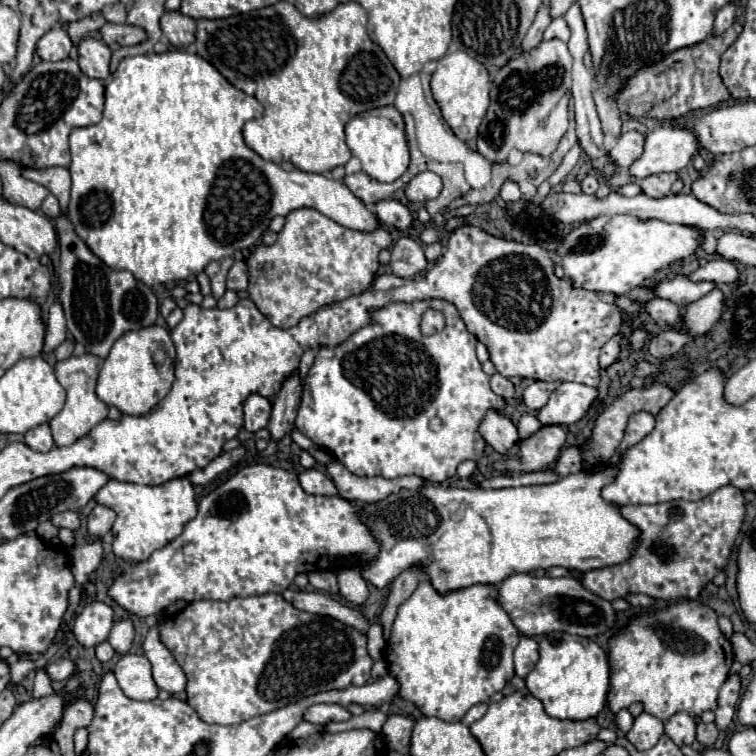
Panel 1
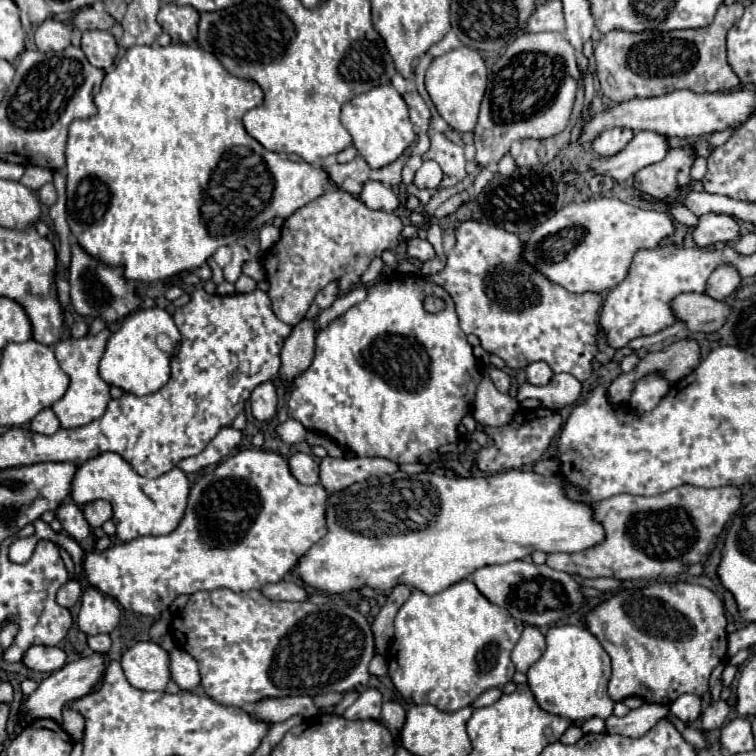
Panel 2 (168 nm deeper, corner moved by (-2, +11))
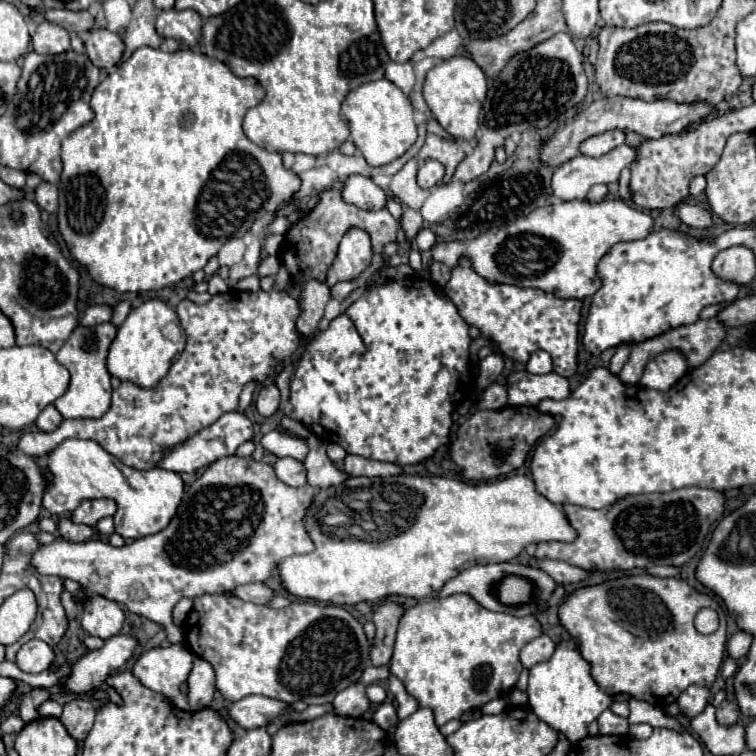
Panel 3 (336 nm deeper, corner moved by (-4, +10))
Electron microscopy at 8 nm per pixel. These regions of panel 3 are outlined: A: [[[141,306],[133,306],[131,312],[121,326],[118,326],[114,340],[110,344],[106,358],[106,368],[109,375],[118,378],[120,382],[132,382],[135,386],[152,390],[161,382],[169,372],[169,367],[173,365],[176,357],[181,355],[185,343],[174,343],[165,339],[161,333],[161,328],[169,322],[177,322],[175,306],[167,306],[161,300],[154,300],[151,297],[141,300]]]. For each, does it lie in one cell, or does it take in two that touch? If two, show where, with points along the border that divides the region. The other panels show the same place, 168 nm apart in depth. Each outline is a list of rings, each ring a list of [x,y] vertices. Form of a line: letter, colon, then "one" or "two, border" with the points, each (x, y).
A: one

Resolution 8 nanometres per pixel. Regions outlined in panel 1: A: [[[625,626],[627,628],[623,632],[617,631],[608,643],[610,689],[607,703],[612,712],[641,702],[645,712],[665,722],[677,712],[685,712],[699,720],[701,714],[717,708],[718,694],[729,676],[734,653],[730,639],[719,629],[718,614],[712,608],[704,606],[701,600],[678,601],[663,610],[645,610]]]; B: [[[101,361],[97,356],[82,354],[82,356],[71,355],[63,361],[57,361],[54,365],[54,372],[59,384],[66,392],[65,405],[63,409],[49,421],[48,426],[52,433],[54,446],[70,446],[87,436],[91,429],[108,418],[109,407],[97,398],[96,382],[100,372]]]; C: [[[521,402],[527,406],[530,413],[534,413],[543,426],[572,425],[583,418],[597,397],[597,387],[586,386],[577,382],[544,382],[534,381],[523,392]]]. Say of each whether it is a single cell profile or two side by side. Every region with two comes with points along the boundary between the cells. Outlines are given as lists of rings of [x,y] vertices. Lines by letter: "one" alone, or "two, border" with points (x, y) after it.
A: one
B: one
C: two, border (558, 383), (544, 406), (535, 414)

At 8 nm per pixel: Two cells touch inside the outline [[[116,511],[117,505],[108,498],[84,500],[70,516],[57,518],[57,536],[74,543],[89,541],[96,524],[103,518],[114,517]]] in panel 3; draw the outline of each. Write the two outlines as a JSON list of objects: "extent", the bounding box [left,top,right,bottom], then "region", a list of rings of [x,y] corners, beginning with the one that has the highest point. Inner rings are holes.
[{"extent":[69,498,117,528],"region":[[[108,498],[84,500],[69,517],[77,524],[85,524],[95,528],[101,519],[114,517],[116,511],[117,505]]]},{"extent":[57,516,95,543],"region":[[[69,516],[57,518],[57,523],[57,536],[74,543],[89,541],[95,530],[94,527],[73,522]]]}]

